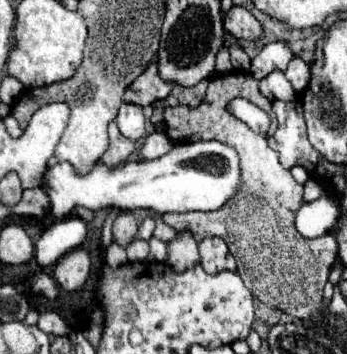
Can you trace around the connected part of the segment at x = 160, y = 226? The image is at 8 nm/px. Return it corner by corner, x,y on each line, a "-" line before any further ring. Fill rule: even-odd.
153,215
153,217
155,217
155,223
157,223
157,229
155,229
153,237
161,239
161,241
165,241
165,243
173,241
173,239
177,237
177,231
175,231
175,229
171,229
169,225
165,225
165,223
163,223
163,219
161,219
159,215

